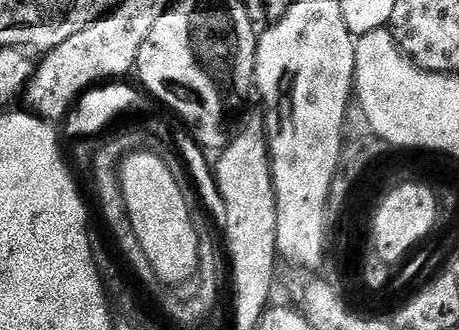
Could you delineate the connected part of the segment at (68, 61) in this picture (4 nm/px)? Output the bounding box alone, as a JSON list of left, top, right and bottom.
[25,21,156,118]

